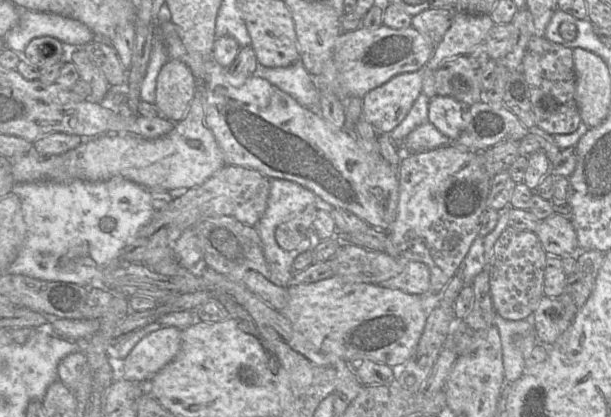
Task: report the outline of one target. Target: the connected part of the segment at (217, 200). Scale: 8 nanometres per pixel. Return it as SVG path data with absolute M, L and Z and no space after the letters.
M226 165L202 185L182 191L166 208L156 211L137 233L135 246L173 248L185 229L207 217L230 216L243 224L255 226L266 210L269 193L270 178L256 170Z

